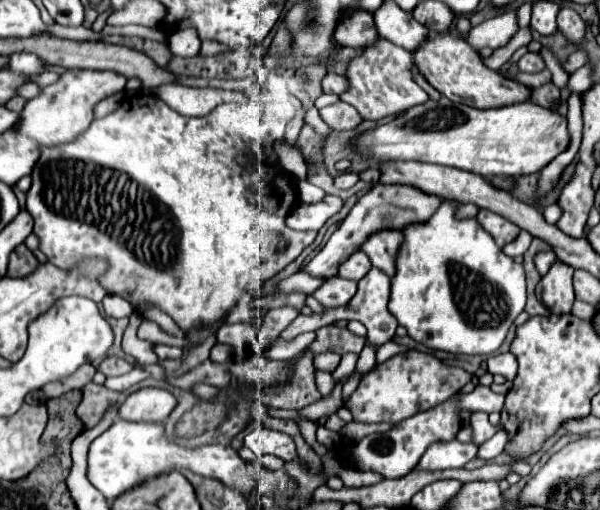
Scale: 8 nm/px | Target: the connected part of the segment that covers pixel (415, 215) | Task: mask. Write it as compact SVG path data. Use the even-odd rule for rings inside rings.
M377 183L371 191L367 191L353 205L353 209L343 219L343 223L337 227L337 231L331 235L327 245L301 271L311 275L311 277L329 279L329 277L337 275L337 269L339 269L341 261L345 261L345 257L355 253L361 247L361 243L365 241L365 237L369 237L369 233L375 233L377 229L389 229L389 227L403 229L411 221L425 221L427 217L431 217L431 213L435 213L437 205L441 205L441 197L423 193L421 189L415 189L415 187L409 187L409 185Z

